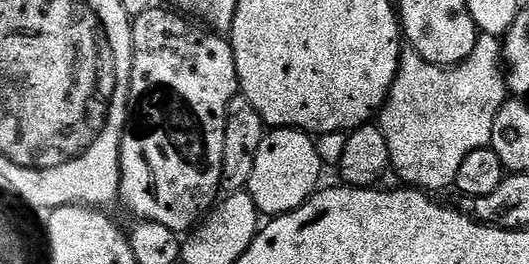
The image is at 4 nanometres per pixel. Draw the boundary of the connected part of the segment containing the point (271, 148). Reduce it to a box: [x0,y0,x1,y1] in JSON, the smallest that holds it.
[246,128,325,218]

